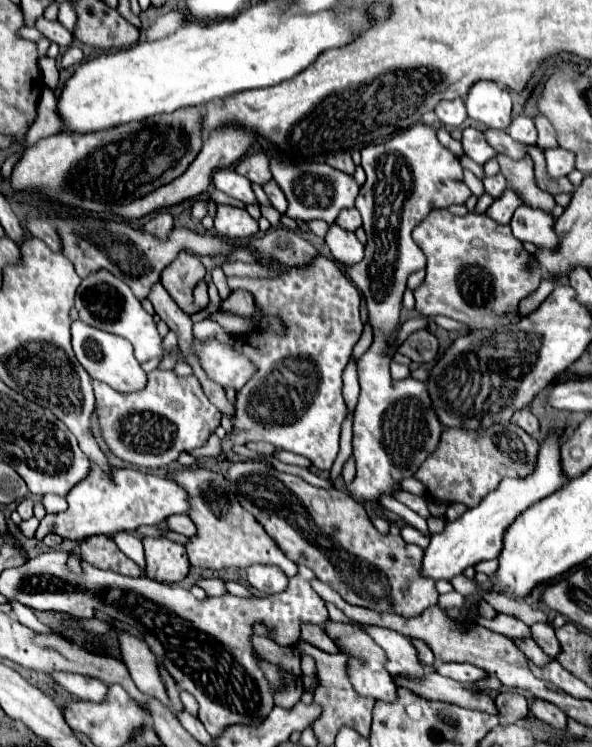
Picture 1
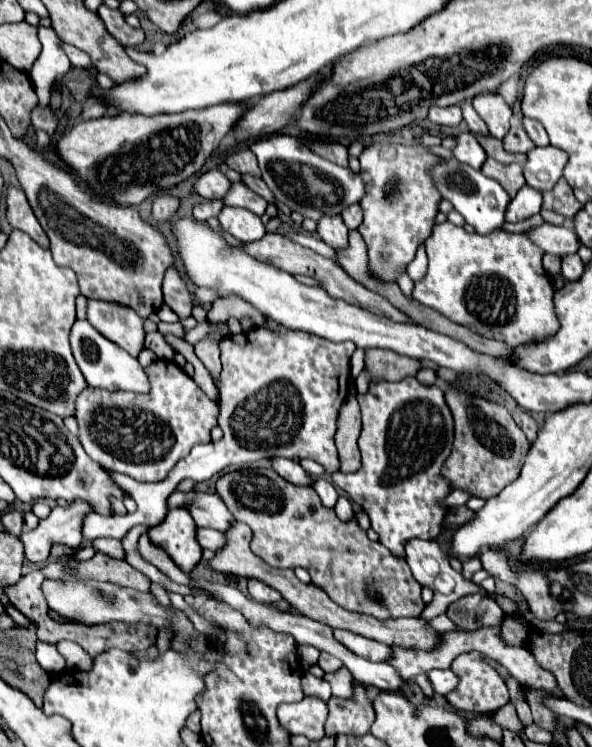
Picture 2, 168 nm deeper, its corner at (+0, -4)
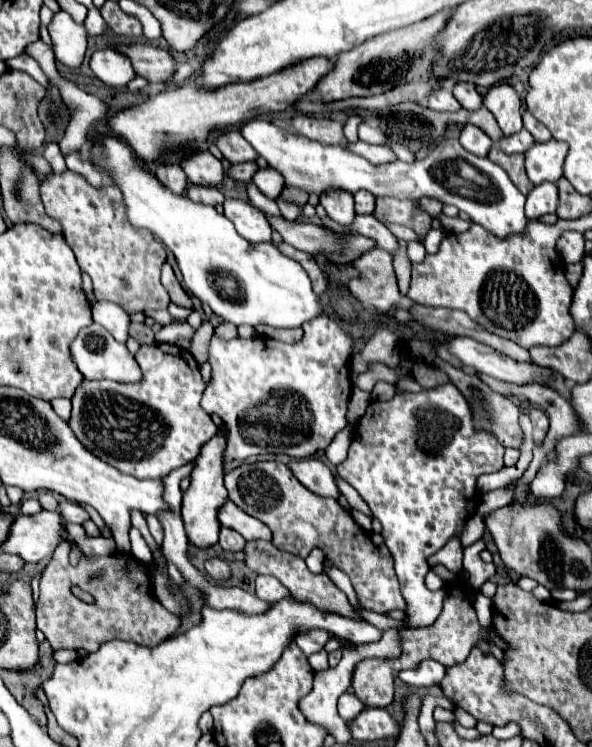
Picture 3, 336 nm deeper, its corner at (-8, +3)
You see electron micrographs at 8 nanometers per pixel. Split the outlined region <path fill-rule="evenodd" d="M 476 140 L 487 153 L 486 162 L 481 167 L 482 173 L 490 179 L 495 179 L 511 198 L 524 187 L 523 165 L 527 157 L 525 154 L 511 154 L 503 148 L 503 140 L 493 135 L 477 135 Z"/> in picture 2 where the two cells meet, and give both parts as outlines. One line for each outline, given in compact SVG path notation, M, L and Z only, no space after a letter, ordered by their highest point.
M475 134L476 140L484 151L487 153L487 158L494 159L499 163L504 165L509 165L510 163L518 163L520 165L525 165L527 157L525 154L511 154L503 148L503 140L496 139L493 135L477 135Z
M486 158L481 171L486 177L498 181L511 198L514 198L518 191L527 185L523 177L523 166L518 163L504 165L494 159Z

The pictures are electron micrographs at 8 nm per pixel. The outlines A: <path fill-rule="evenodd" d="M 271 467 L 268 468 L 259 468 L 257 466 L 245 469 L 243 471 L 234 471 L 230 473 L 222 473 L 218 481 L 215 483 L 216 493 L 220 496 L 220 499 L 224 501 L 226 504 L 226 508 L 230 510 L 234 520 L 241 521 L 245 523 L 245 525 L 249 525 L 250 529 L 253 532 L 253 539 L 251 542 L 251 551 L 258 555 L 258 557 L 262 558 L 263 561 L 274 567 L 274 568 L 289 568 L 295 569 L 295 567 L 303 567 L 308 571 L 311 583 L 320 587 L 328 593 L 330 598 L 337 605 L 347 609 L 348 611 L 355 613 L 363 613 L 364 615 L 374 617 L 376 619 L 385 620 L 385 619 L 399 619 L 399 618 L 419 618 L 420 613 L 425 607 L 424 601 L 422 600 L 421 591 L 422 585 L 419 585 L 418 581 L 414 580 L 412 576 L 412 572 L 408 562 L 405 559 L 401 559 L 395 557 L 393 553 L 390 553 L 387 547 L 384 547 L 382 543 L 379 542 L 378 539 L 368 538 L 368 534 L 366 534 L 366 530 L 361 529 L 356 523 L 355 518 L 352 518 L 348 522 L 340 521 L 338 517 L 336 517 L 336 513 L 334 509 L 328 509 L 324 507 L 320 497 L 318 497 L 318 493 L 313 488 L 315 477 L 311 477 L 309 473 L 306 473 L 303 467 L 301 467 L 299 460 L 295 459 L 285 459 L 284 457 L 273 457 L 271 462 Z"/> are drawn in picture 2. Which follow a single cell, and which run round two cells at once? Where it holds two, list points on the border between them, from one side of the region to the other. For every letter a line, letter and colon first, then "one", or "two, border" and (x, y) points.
A: two, border (270, 467), (285, 480), (293, 484), (312, 487)

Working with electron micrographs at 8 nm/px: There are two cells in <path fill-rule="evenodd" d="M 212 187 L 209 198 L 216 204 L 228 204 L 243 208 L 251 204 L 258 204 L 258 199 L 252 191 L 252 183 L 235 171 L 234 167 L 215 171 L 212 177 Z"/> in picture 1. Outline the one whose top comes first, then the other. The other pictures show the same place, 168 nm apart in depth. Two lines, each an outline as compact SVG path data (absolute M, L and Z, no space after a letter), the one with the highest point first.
M234 167L215 171L212 177L212 187L223 191L234 199L239 199L244 206L258 204L258 199L252 191L252 183L235 171Z
M210 189L208 192L209 198L214 200L216 204L228 204L240 208L244 207L244 204L242 204L239 199L234 199L229 195L226 195L226 193L223 193L223 191Z

